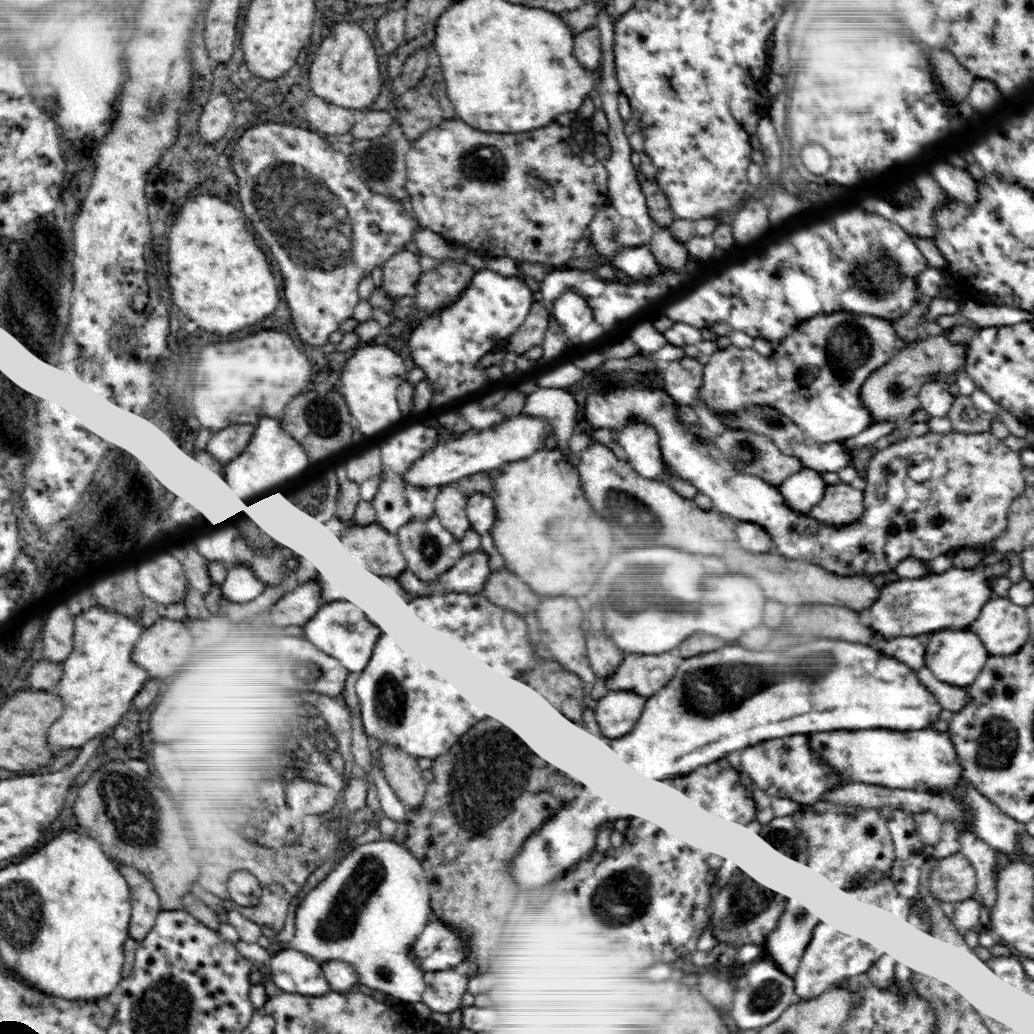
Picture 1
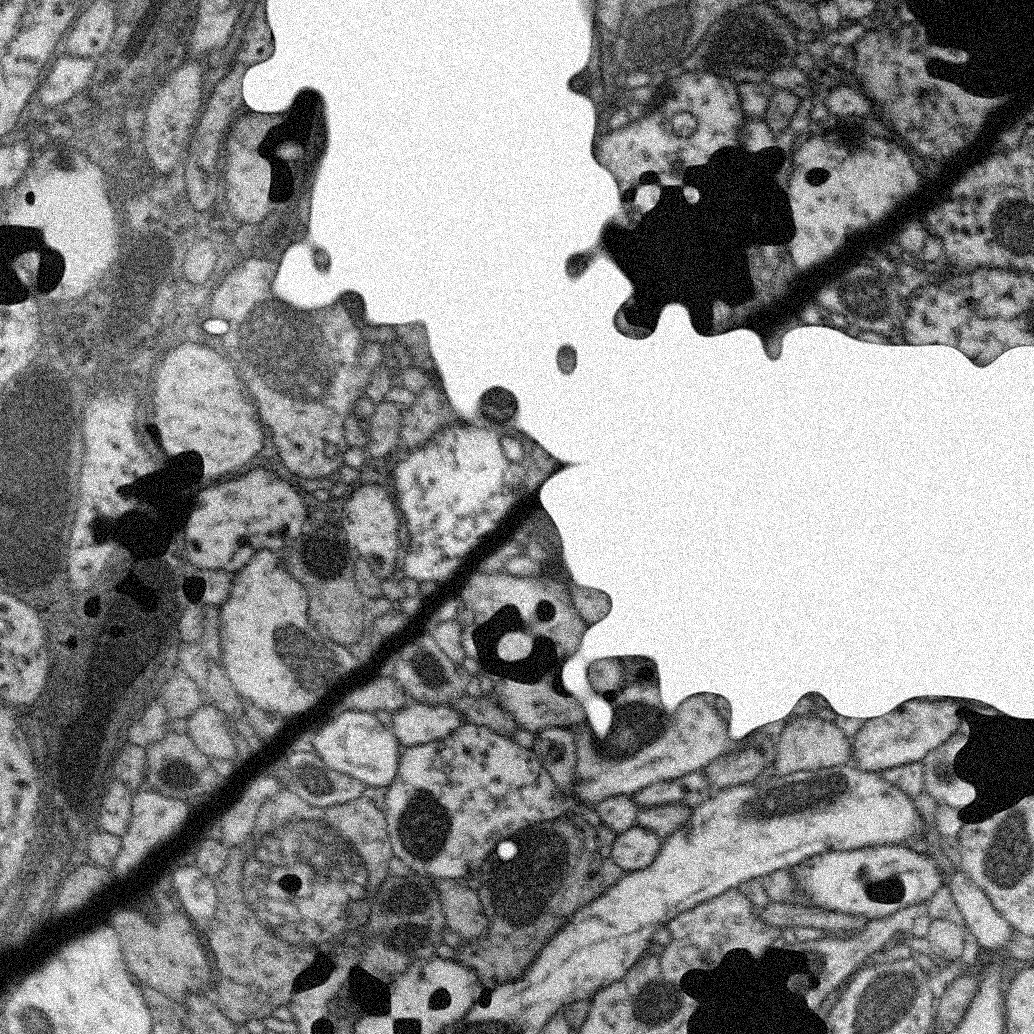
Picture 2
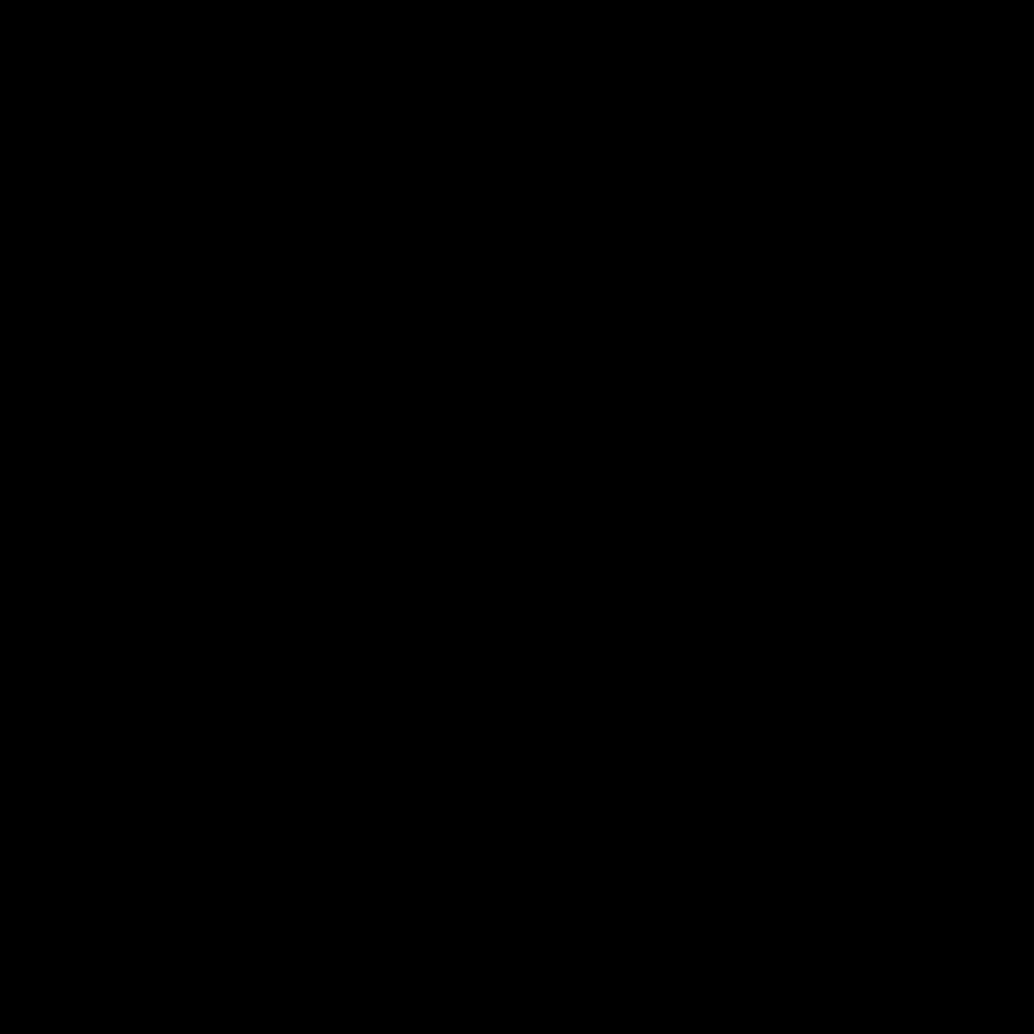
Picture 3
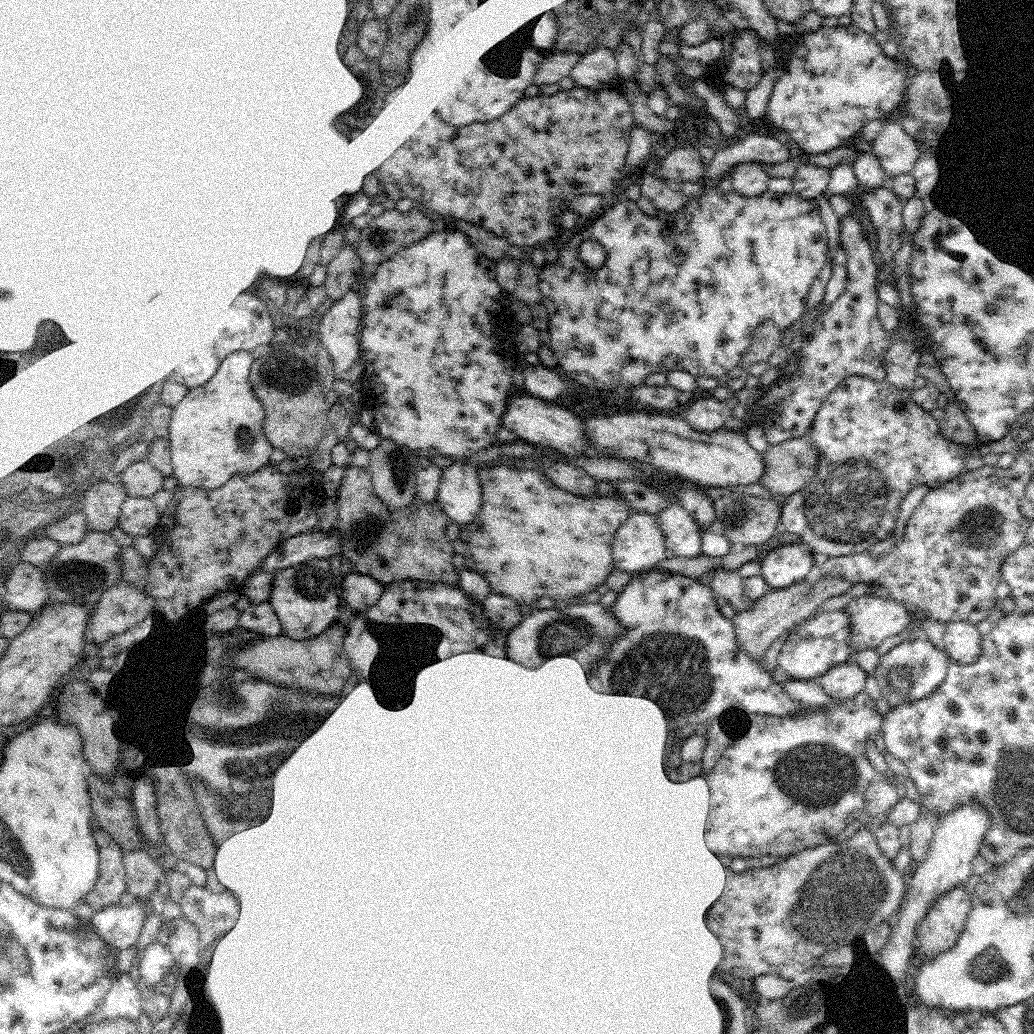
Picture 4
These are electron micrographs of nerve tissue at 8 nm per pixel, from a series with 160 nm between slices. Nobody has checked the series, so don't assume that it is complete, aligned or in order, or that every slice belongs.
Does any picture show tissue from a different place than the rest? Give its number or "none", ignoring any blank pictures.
none

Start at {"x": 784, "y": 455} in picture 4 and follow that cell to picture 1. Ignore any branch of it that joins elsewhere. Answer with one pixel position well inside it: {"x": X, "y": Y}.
{"x": 893, "y": 393}

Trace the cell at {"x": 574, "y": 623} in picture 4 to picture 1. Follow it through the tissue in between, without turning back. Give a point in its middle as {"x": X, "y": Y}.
{"x": 640, "y": 618}

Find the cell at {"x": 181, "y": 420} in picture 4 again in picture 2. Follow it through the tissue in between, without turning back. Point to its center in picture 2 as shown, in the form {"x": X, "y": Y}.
{"x": 273, "y": 656}

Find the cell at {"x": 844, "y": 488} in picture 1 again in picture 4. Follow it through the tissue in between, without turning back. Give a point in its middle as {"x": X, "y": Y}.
{"x": 788, "y": 565}

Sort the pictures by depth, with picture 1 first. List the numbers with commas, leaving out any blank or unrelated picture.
1, 2, 4

